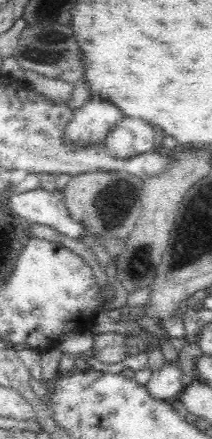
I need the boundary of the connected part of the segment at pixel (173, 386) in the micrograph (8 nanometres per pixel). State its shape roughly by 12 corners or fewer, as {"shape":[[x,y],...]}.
{"shape":[[165,362],[146,384],[157,400],[170,402],[183,388],[181,364]]}

